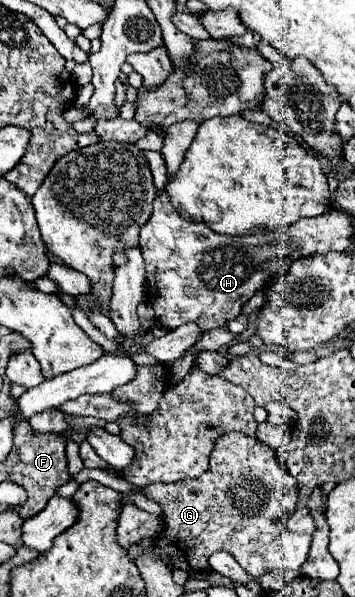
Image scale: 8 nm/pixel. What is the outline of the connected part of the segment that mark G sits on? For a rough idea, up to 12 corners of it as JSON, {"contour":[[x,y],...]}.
{"contour":[[225,433],[197,479],[147,485],[153,551],[207,573],[231,551],[259,581],[299,571],[311,535],[281,533],[295,477]]}

